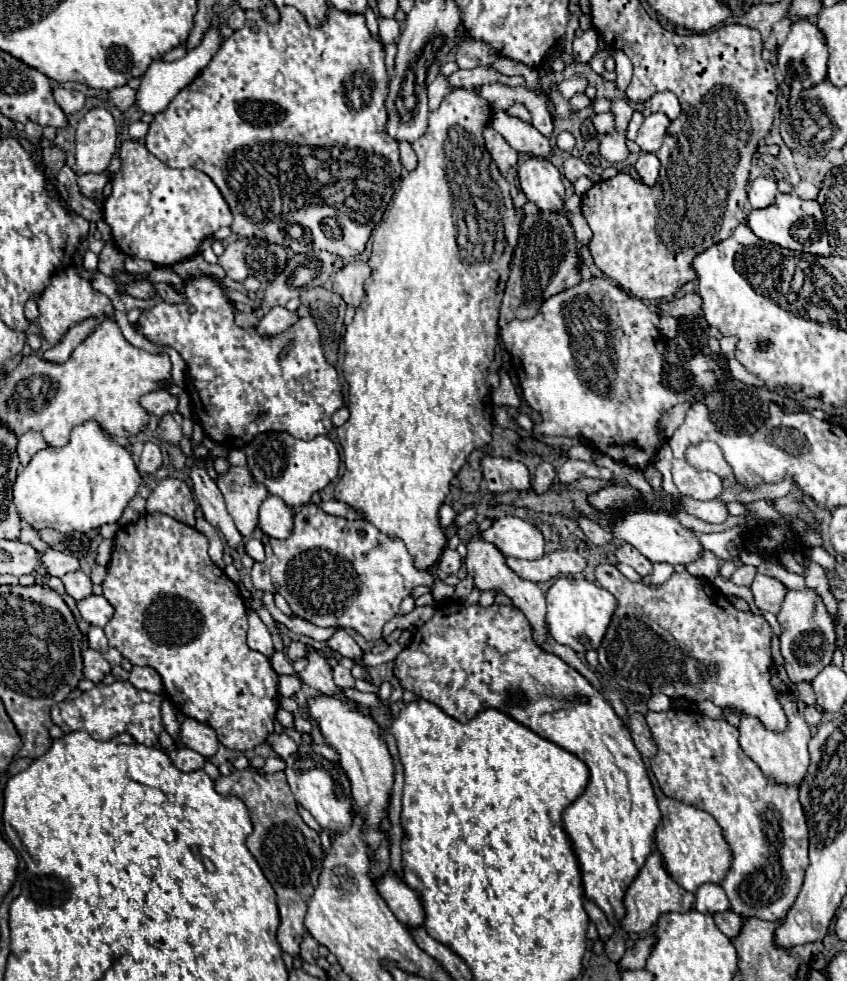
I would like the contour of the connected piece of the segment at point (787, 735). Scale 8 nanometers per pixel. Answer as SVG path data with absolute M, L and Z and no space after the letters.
M780 694L780 702L784 704L786 716L788 716L788 728L786 732L770 732L762 726L762 722L754 716L742 716L740 720L740 746L742 750L758 764L758 768L762 770L762 774L772 780L774 784L786 784L786 786L800 786L800 782L806 776L808 764L810 764L810 754L808 754L808 742L812 738L812 732L802 716L804 712L804 704L790 694L790 698L784 694Z

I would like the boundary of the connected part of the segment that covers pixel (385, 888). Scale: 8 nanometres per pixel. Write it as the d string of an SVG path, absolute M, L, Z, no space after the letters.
M392 870L376 884L378 894L386 900L394 916L406 926L424 924L424 908L416 890L408 888Z

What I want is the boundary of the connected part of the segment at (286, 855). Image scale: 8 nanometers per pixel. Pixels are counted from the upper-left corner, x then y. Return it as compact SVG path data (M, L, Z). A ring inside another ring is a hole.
M236 770L232 776L220 776L214 784L218 794L238 796L250 812L254 830L246 838L246 844L278 894L280 948L282 952L288 952L296 958L300 954L300 942L306 934L306 926L304 926L306 908L318 886L318 874L322 870L324 852L322 852L320 836L300 818L296 800L290 792L284 772L258 774L254 770Z

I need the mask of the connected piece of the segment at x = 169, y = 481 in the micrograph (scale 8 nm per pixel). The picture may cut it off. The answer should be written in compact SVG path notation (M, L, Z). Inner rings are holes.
M164 478L148 496L146 514L166 514L186 526L194 526L196 504L192 492L178 478Z

